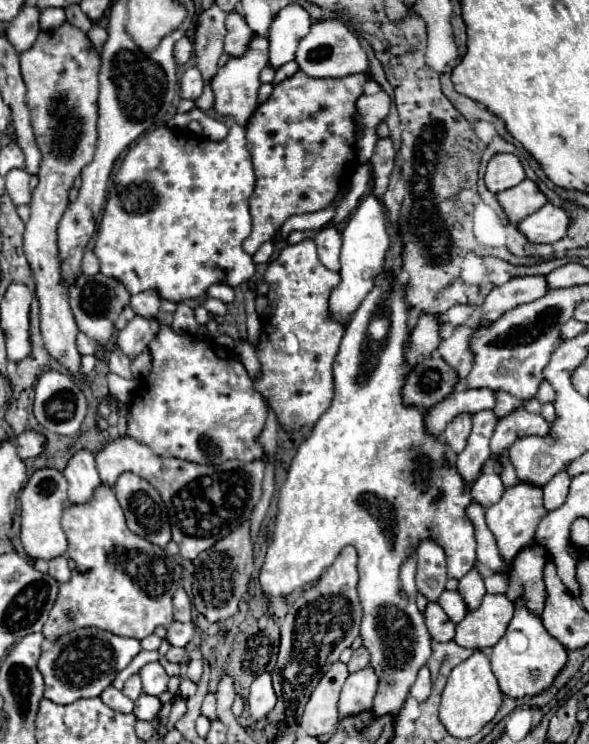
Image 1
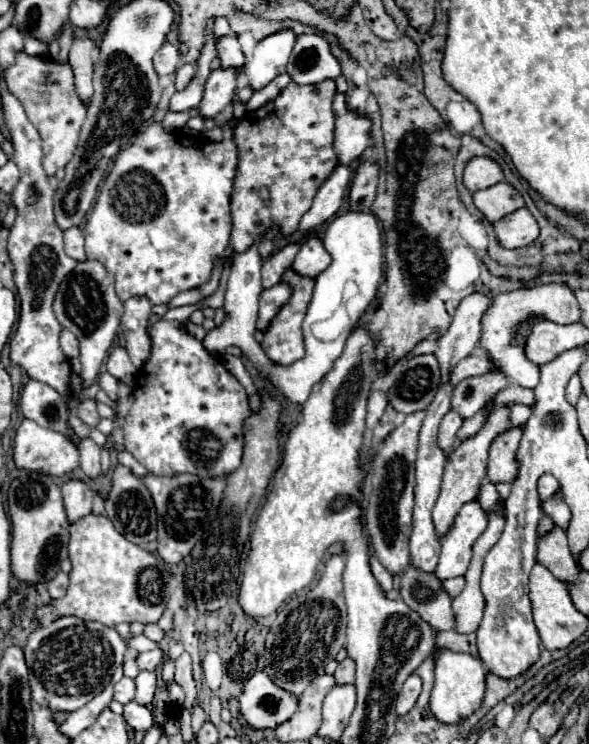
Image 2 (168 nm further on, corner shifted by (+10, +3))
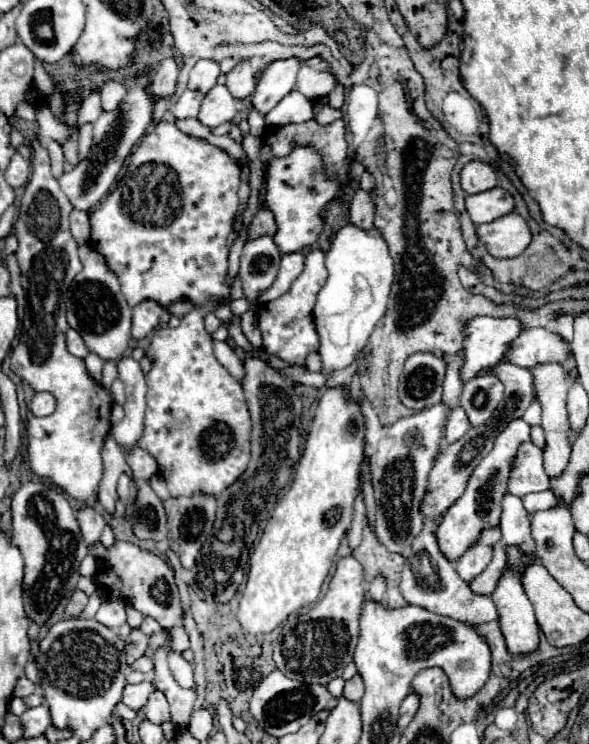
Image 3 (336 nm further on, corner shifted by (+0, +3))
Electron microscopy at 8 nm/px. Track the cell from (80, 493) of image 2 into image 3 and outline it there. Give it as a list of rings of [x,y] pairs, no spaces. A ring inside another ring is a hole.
[[[85,506],[85,508],[79,508],[77,510],[77,520],[79,520],[79,526],[81,526],[81,534],[85,538],[87,544],[95,544],[99,542],[99,536],[101,536],[101,530],[103,530],[103,516],[91,508],[91,506]]]

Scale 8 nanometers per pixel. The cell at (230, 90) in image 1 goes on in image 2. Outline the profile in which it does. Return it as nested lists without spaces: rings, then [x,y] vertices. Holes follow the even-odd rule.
[[[213,70],[211,76],[207,78],[205,84],[205,94],[203,100],[197,108],[201,118],[215,118],[221,110],[225,110],[227,104],[235,98],[235,88],[237,88],[237,70]]]

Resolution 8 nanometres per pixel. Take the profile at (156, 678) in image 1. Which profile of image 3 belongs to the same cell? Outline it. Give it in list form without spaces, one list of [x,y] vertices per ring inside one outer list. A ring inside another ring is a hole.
[[[153,688],[151,696],[149,696],[149,702],[147,702],[147,706],[143,710],[145,710],[145,716],[151,722],[155,722],[155,724],[161,724],[161,722],[169,720],[169,704],[167,704],[167,698],[157,688]]]

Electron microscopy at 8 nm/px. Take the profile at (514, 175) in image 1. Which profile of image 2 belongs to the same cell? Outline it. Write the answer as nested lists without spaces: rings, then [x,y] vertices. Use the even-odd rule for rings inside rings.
[[[471,158],[463,170],[463,184],[469,192],[489,188],[501,180],[503,180],[503,170],[491,158]]]

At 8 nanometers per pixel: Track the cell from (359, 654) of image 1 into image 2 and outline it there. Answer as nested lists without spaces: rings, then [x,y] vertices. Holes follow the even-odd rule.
[[[345,658],[337,670],[335,670],[335,682],[337,684],[353,684],[355,682],[355,662],[351,658]]]

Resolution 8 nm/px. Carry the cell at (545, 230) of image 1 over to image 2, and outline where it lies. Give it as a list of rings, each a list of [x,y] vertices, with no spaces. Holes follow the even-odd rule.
[[[519,208],[493,224],[495,238],[501,246],[513,250],[531,244],[539,236],[539,226],[527,208]]]

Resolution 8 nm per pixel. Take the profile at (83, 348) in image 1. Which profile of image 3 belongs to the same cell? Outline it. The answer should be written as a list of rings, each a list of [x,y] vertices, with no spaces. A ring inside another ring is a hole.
[[[73,328],[67,330],[67,348],[69,348],[69,352],[71,352],[73,356],[77,356],[77,358],[85,358],[85,356],[89,354],[83,338],[81,338]]]

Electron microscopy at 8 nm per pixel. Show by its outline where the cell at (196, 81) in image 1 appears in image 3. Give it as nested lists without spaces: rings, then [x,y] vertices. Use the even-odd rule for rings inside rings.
[[[199,60],[191,70],[189,90],[197,90],[197,92],[207,94],[217,84],[219,74],[221,74],[221,70],[215,60]]]

